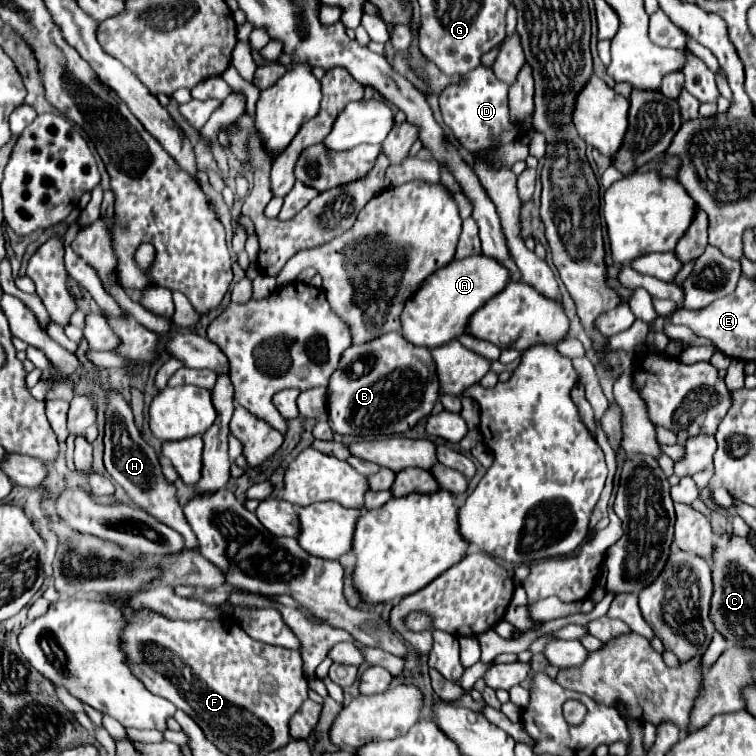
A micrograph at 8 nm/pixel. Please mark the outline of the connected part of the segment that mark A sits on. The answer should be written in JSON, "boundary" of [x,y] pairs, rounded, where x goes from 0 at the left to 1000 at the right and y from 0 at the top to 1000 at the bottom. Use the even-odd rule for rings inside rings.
{"boundary":[[[624,337],[608,345],[601,343],[590,353],[563,366],[561,377],[556,377],[545,396],[537,398],[537,406],[529,417],[532,446],[545,456],[566,462],[598,451],[601,446],[614,440],[622,417],[632,406],[638,406],[648,393],[653,393],[661,382],[667,382],[672,372],[675,372],[672,356],[648,340]]]}

